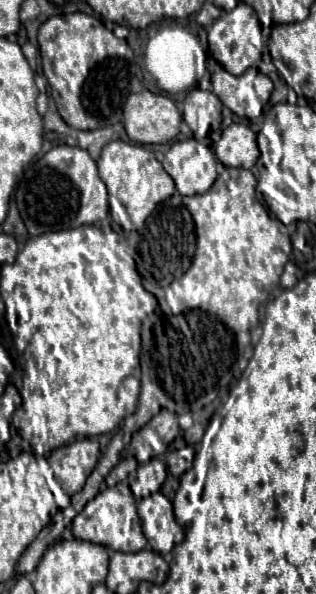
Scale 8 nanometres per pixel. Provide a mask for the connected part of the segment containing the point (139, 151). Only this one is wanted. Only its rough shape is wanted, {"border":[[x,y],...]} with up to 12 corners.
{"border":[[106,144],[98,172],[111,217],[140,230],[176,190],[154,152]]}

